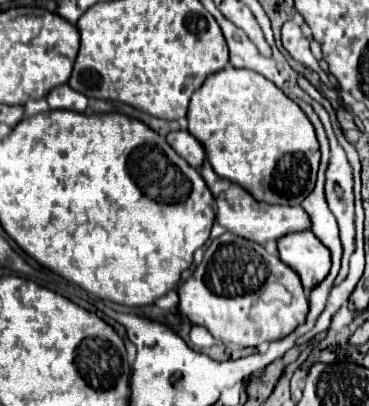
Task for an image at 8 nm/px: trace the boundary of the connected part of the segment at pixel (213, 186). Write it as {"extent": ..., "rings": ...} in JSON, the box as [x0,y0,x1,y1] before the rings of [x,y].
{"extent":[200,161,310,245],"rings":[[[208,161],[202,163],[200,175],[204,177],[208,189],[214,195],[214,201],[216,201],[216,221],[222,227],[226,227],[230,233],[238,235],[238,237],[244,237],[248,241],[256,241],[256,243],[264,245],[268,239],[280,239],[286,233],[310,229],[310,219],[308,219],[306,211],[300,205],[290,207],[290,205],[268,205],[268,203],[260,203],[250,193],[246,193],[242,187],[238,187],[236,183],[230,183],[228,179],[218,177],[214,173],[214,169],[210,167]]]}

